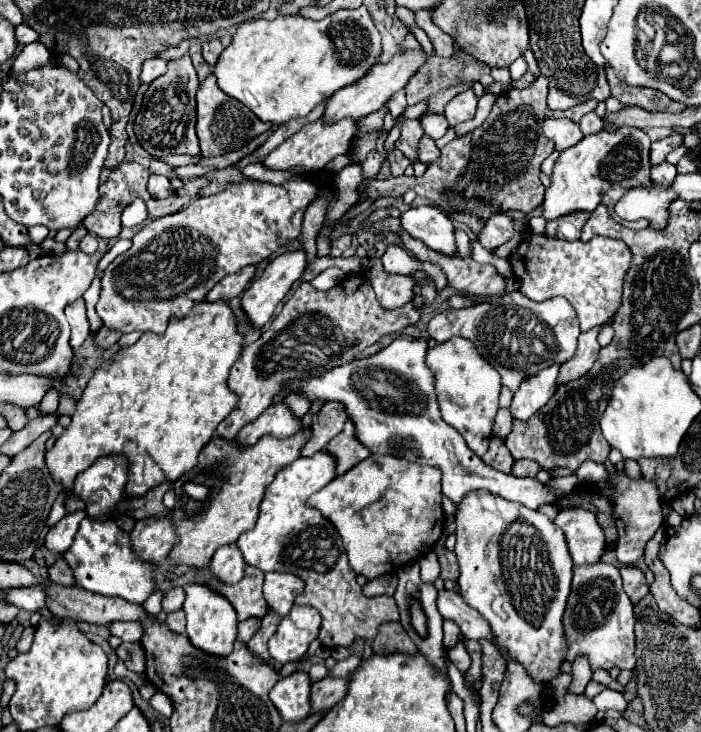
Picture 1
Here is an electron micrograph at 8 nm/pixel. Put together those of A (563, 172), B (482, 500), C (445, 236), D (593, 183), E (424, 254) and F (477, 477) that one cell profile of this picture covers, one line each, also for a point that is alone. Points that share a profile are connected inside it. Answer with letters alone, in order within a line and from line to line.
A D
B
C
E
F

